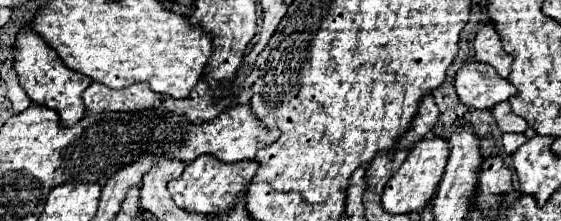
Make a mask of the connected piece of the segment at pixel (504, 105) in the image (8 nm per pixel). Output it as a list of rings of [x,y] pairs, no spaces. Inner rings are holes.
[[[500,102],[498,106],[494,106],[492,114],[494,114],[494,118],[496,118],[502,132],[524,132],[528,128],[526,120],[516,116],[508,102]]]

